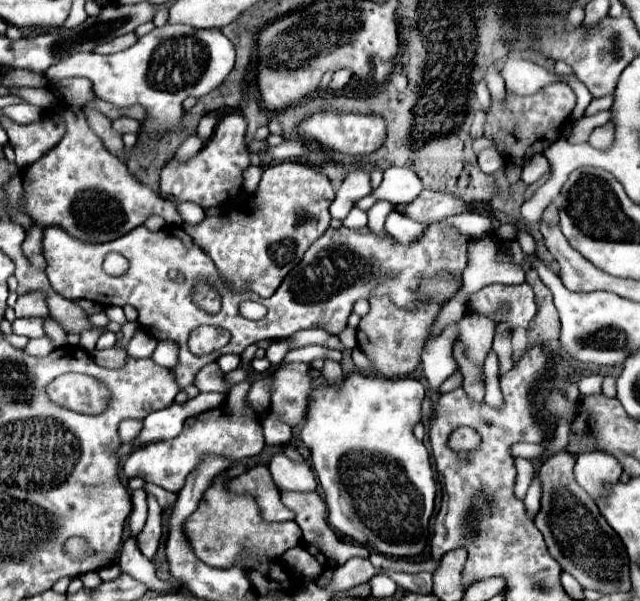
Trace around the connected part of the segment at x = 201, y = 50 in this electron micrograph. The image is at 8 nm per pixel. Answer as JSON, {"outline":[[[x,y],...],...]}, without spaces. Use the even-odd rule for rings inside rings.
{"outline":[[[163,25],[139,37],[135,45],[113,55],[73,53],[65,61],[47,69],[49,81],[67,77],[87,77],[93,81],[95,95],[113,105],[125,107],[141,103],[147,107],[143,129],[153,137],[157,131],[171,131],[183,115],[181,103],[187,97],[203,97],[221,85],[235,63],[235,49],[221,29],[191,29],[189,25]]]}

